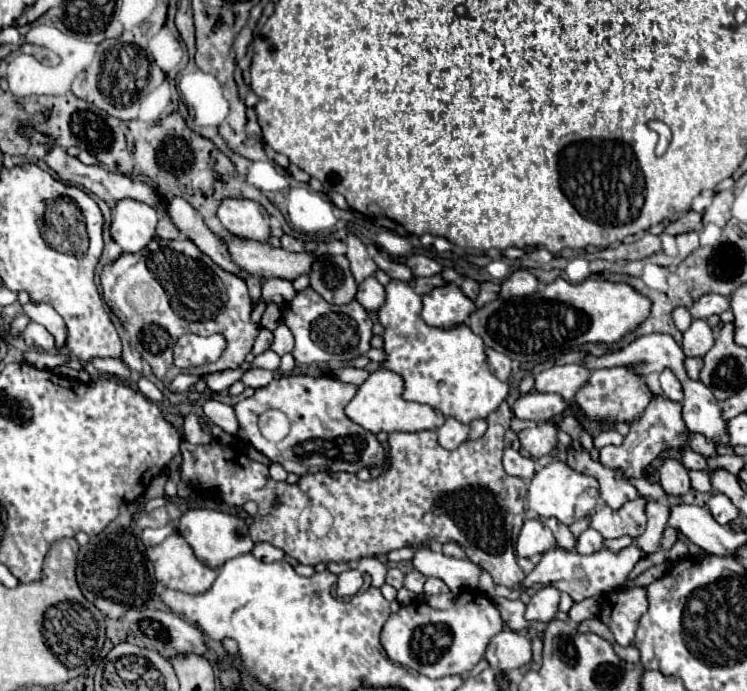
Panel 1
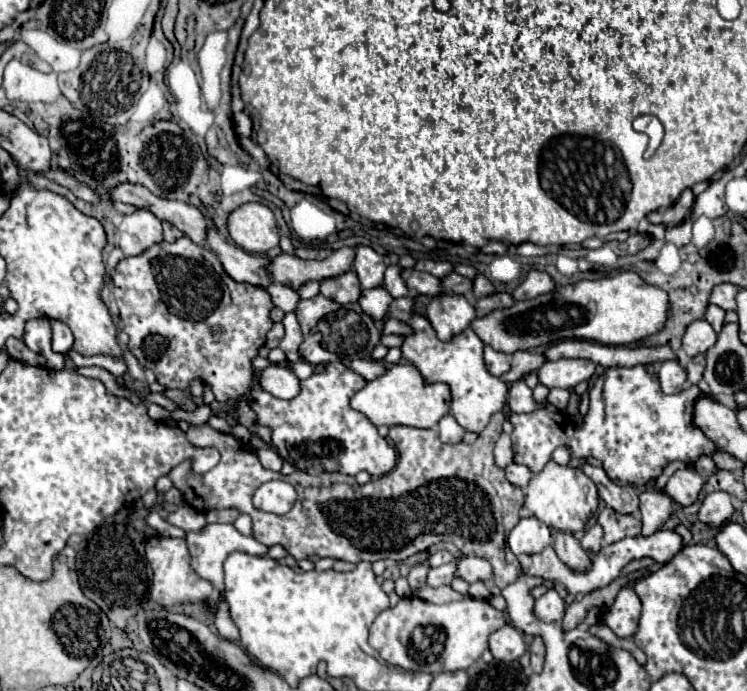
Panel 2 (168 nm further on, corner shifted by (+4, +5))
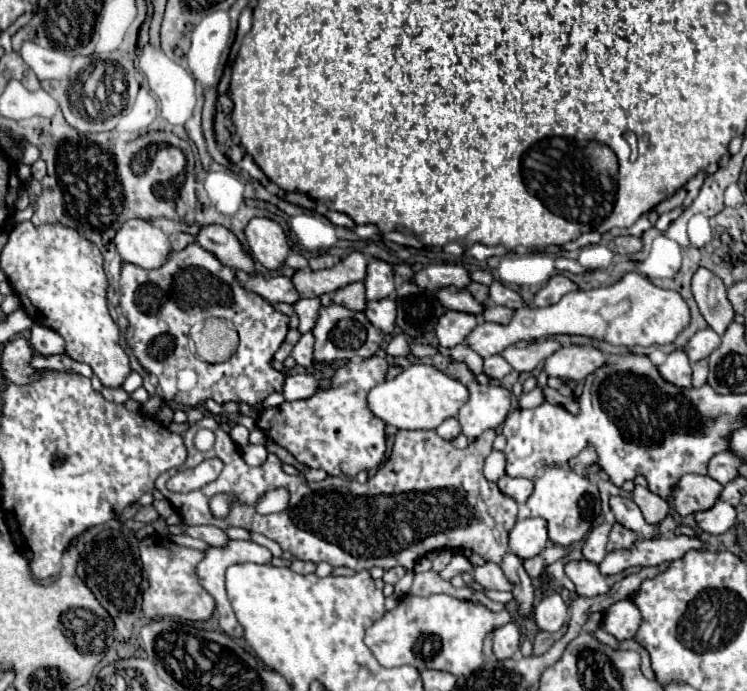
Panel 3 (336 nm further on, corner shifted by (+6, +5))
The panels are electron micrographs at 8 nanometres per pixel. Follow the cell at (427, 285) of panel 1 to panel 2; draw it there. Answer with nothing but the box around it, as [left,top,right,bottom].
[440,272,472,294]

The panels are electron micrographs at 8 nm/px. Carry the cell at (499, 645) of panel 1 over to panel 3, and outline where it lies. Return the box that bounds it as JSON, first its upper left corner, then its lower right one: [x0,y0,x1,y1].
[494,622,520,660]

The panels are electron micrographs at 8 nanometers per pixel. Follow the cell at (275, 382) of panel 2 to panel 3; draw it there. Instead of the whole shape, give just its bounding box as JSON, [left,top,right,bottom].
[284,374,318,402]

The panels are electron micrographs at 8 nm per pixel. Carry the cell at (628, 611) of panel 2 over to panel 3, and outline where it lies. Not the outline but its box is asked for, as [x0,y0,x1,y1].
[604,600,642,640]

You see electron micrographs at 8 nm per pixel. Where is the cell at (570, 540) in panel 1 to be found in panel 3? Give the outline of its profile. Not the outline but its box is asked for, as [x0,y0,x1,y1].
[566,560,610,596]

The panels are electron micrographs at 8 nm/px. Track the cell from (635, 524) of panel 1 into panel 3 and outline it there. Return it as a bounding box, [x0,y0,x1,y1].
[608,524,638,552]

